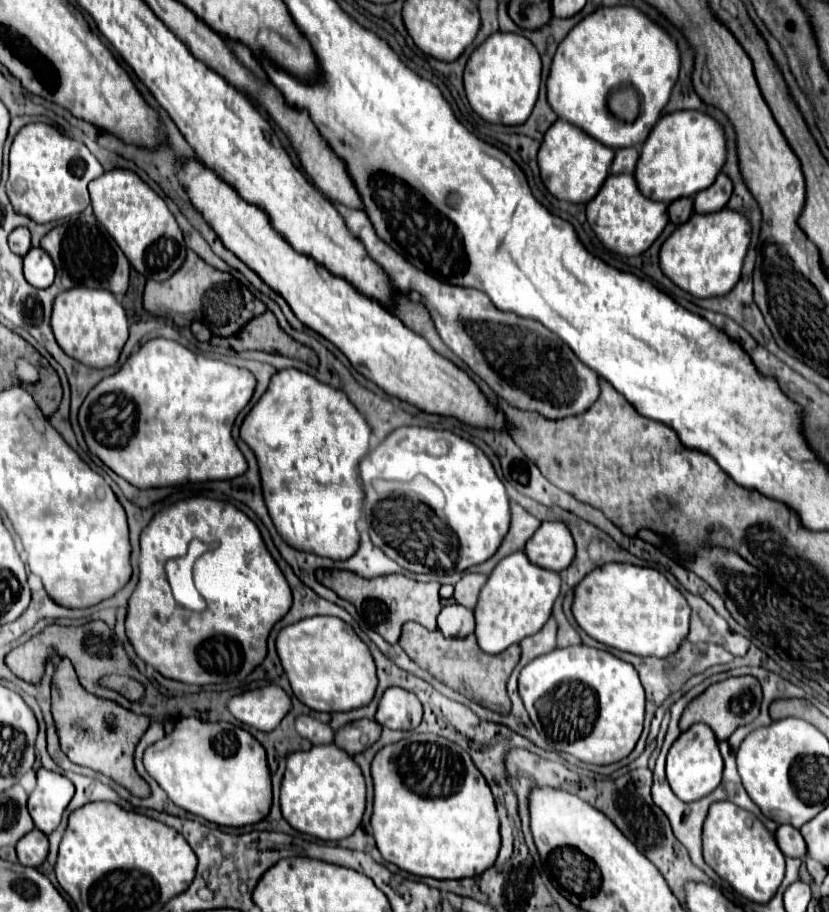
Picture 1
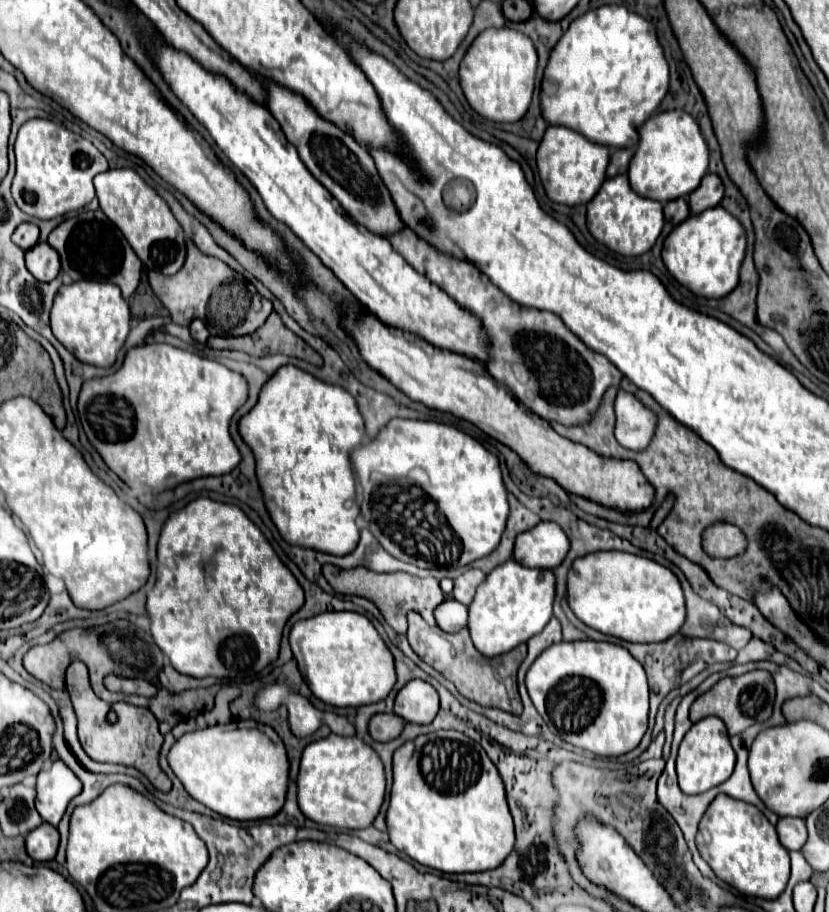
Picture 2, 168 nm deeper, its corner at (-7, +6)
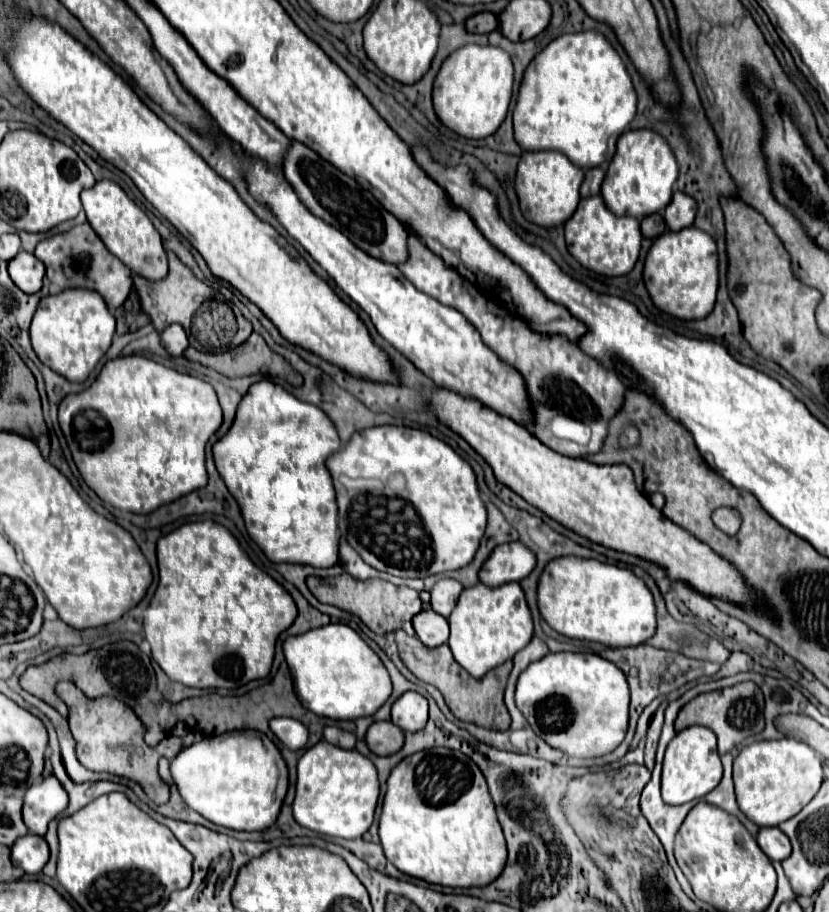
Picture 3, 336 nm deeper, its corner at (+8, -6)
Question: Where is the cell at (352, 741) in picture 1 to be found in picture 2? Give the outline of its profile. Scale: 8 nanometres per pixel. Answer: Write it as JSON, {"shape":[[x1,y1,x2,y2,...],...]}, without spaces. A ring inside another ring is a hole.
{"shape":[[378,713,378,715,374,715,370,719,370,735,376,741,392,741,392,739,396,739,400,735,402,729,404,729,404,719,398,719,396,713]]}

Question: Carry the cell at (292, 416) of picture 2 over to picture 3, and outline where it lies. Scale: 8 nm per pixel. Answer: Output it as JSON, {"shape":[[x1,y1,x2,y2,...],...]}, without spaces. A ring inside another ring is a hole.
{"shape":[[273,381,253,383,231,429,213,445,215,465,237,499,247,533,269,561,333,567,339,557,337,501,325,459,341,449,331,419]]}

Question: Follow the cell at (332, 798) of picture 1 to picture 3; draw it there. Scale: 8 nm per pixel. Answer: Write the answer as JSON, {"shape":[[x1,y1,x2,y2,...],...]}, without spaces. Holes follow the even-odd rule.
{"shape":[[319,741,303,753,297,763,297,785,293,801,293,817,299,825,329,837,357,839,373,823,379,799,379,779,373,763,357,753]]}

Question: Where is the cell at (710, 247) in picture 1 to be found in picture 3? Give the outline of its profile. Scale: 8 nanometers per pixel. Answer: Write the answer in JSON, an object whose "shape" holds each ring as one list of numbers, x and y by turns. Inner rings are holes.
{"shape":[[695,225,681,231,665,231,647,253,643,281,653,303,673,317,689,321,709,315,719,287,719,255,713,237]]}

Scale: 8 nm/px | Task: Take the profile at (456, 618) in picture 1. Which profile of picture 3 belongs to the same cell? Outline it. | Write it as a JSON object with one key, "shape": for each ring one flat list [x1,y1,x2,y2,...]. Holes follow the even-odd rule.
{"shape":[[423,609,413,617,413,627,417,631,417,637,427,647,439,647,449,637,449,625,447,619,435,613,433,609]]}

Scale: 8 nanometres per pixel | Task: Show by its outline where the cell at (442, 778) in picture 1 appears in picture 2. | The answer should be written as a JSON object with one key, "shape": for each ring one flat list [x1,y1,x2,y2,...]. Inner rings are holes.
{"shape":[[436,731,436,733,426,733,416,737,414,741,404,743,396,753,394,753,394,785,392,785,392,793,390,793,390,805,388,805,388,813,386,813,386,823,388,823,388,833,390,833,390,841,394,843,394,847,402,853,406,853,410,859,418,861,420,865,438,869,442,873,476,873,476,871,486,871,486,869,496,869,500,863,504,863,504,859,512,853,514,847,514,823,512,823,512,815,508,811,508,803,506,803,506,793,504,793,504,783,500,773,496,771,496,765,488,759,486,751,480,747,480,743,476,743,474,739,464,737,460,731]]}

